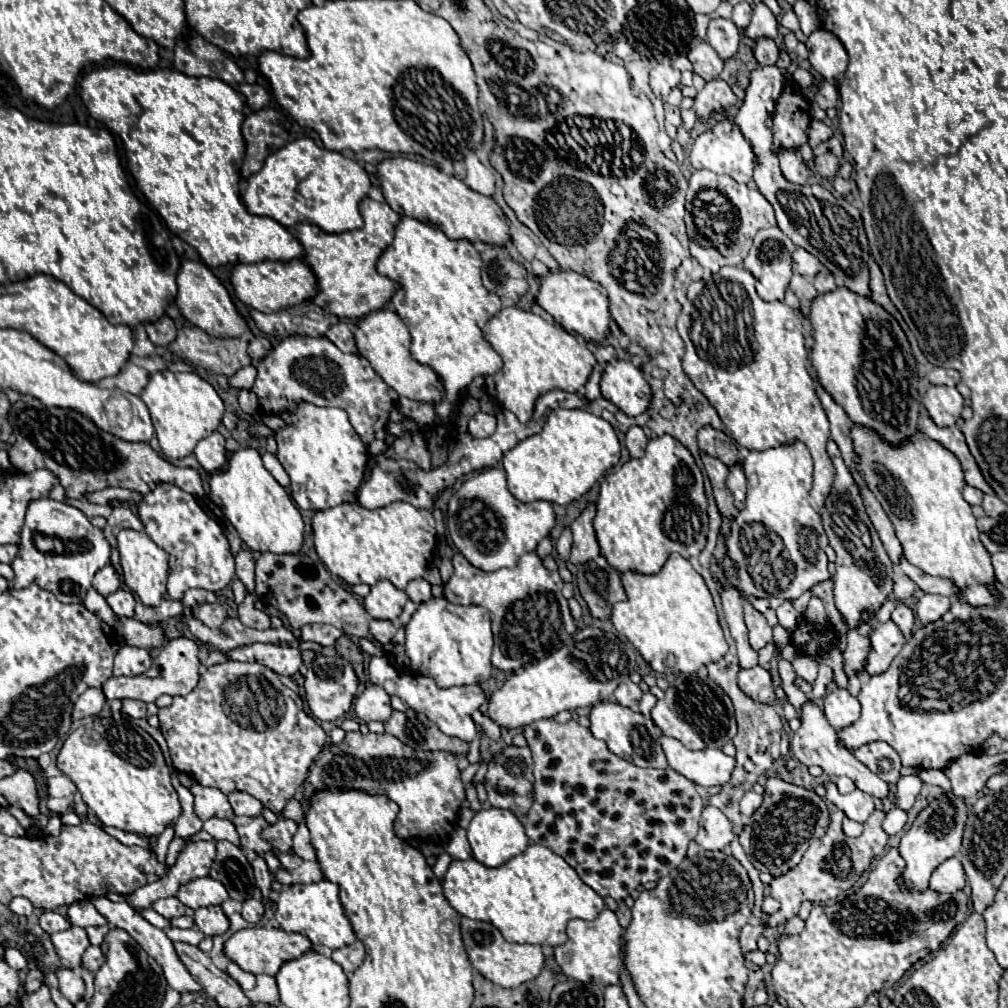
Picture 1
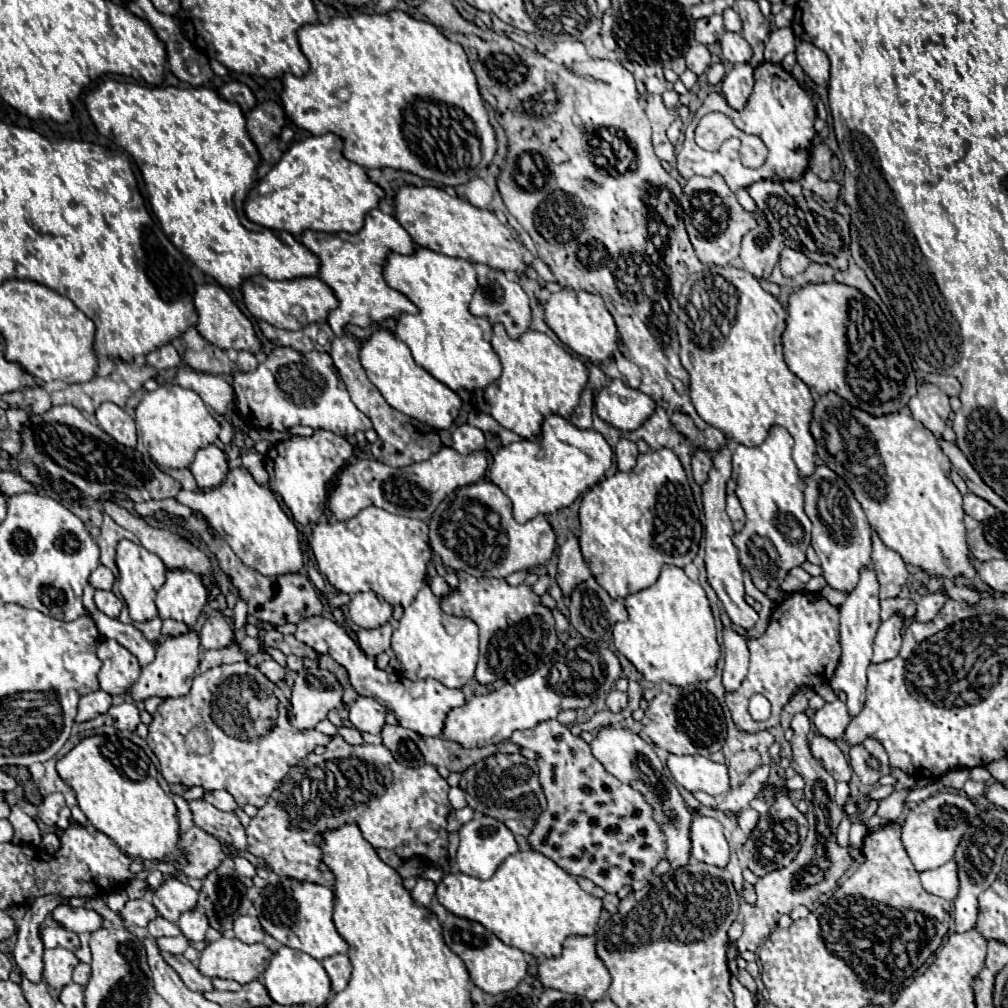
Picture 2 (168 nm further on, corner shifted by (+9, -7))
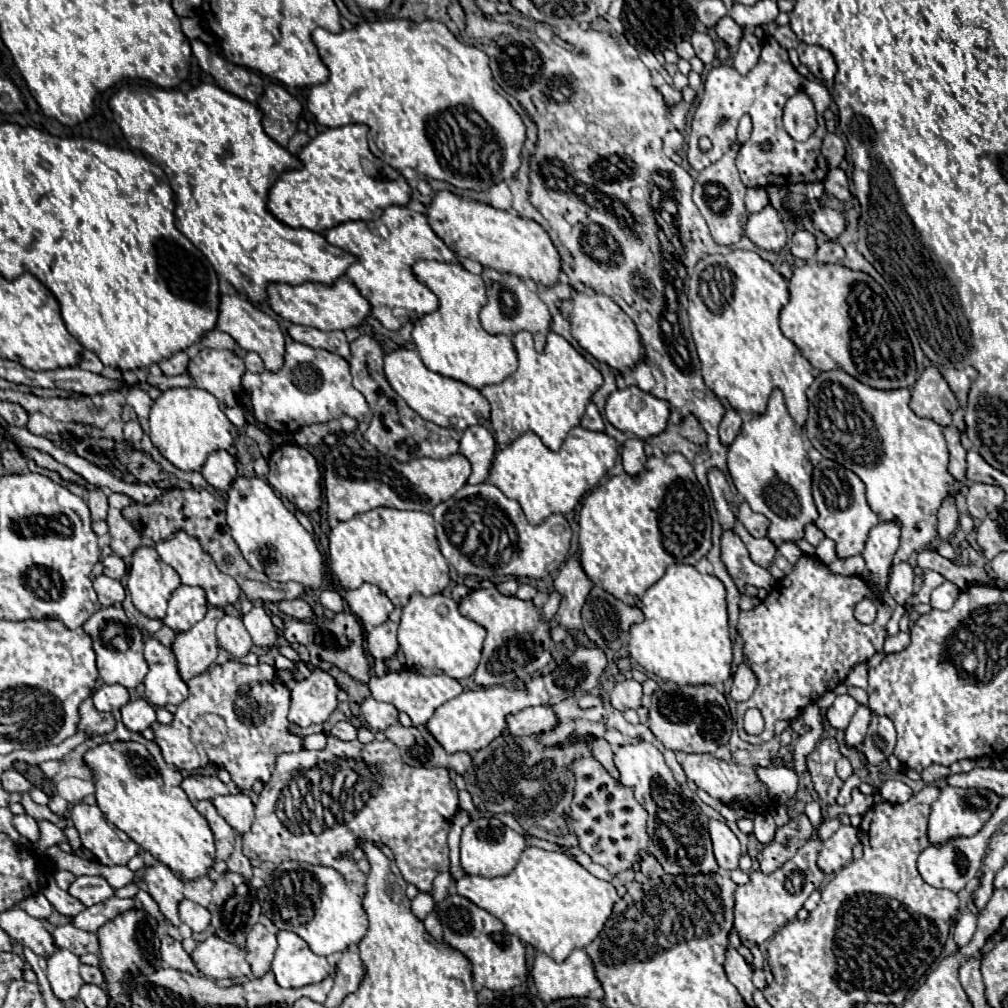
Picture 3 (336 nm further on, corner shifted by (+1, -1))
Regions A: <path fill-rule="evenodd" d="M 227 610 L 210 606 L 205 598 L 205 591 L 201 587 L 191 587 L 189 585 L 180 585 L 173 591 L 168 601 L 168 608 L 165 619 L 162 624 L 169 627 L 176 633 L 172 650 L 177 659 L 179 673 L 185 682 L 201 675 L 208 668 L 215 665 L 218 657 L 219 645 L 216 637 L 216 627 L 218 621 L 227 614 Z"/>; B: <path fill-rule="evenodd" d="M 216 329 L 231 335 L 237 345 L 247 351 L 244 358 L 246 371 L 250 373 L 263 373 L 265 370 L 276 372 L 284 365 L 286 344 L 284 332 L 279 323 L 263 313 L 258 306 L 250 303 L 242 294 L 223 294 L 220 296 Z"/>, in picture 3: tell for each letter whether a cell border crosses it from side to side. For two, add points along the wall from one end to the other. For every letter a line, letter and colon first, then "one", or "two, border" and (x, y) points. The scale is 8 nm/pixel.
A: two, border (209, 605), (204, 615), (190, 628), (176, 634)
B: two, border (247, 352), (253, 350), (261, 359), (266, 369)

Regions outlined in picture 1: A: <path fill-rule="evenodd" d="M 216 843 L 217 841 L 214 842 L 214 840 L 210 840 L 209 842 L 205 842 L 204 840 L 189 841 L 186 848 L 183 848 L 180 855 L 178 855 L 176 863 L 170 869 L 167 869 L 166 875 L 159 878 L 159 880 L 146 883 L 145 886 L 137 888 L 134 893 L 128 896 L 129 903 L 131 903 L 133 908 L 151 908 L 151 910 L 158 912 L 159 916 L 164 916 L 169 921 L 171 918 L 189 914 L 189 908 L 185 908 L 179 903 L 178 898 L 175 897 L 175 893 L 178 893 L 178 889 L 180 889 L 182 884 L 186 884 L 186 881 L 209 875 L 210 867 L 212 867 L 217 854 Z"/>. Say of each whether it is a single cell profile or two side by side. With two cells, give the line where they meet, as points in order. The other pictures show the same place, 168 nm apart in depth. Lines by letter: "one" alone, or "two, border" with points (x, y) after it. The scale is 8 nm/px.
A: two, border (174, 897), (161, 897), (151, 907)

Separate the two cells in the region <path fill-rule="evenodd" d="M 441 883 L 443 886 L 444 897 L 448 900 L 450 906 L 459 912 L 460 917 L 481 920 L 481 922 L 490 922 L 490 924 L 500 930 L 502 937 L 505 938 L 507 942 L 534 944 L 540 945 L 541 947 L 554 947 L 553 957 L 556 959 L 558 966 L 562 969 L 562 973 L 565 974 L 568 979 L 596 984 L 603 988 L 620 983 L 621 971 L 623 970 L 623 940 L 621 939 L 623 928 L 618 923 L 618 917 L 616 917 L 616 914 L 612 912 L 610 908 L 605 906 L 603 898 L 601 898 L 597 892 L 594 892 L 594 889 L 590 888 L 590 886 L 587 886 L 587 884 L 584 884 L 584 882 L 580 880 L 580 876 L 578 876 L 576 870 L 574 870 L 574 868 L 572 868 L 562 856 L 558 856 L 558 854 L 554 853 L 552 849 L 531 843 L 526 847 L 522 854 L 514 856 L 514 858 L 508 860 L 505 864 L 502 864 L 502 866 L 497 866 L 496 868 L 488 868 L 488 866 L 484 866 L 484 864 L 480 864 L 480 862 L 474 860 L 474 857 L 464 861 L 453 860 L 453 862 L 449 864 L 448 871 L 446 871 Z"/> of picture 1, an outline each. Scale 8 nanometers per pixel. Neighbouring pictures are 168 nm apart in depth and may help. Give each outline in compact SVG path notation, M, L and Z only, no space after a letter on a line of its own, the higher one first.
M530 844L522 854L502 866L488 868L474 860L453 860L441 882L444 897L460 917L490 922L507 942L560 946L567 942L567 925L573 919L594 920L605 902L584 884L576 870L546 846Z
M605 907L594 920L573 919L567 925L567 942L554 947L554 958L568 979L603 988L620 983L623 970L623 928L618 917Z

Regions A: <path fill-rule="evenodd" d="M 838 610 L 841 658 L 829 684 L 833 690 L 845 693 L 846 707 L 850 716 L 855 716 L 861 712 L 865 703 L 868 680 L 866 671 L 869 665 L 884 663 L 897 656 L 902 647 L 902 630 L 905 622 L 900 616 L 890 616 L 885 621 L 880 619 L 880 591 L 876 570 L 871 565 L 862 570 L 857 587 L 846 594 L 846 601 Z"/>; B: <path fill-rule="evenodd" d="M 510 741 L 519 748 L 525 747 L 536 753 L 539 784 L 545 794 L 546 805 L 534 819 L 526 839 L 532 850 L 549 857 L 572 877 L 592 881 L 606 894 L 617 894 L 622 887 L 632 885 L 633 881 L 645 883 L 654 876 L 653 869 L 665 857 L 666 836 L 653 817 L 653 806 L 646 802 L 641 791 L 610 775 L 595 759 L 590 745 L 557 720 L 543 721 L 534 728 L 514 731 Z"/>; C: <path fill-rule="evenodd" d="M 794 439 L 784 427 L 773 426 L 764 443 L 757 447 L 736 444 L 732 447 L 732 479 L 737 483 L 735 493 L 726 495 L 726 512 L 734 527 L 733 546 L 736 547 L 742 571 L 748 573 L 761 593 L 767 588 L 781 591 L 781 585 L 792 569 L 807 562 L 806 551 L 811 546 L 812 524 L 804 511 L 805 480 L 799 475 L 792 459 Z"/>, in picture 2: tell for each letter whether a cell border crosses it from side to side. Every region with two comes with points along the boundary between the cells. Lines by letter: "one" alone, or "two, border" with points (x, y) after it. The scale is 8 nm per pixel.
A: two, border (882, 621), (877, 627), (872, 642), (872, 663)
B: one
C: two, border (735, 493), (742, 507), (745, 520), (743, 526), (734, 532)

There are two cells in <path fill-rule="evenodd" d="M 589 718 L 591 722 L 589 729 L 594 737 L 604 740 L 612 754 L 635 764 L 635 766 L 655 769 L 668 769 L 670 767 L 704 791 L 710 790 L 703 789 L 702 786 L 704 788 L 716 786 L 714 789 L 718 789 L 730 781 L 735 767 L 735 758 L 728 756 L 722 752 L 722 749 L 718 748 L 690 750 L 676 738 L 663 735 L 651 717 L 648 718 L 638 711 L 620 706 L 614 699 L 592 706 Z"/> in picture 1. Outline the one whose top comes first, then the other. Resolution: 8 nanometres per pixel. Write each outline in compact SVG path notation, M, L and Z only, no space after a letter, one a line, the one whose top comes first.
M611 699L592 706L589 718L590 731L594 737L606 742L612 754L640 768L668 769L669 764L662 749L662 743L660 743L663 732L654 724L651 717L648 718L638 711L620 706L614 699Z
M662 735L660 743L662 743L662 749L664 749L669 767L688 778L688 780L691 780L691 782L694 782L698 788L704 791L710 791L708 789L703 789L702 786L704 786L704 788L716 786L714 789L718 789L730 781L735 767L735 758L722 752L722 749L703 748L702 750L694 751L686 748L686 746L684 746L682 742L676 740L676 738L670 738L666 735Z

